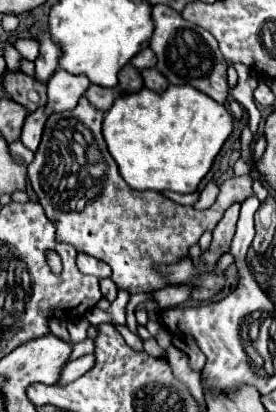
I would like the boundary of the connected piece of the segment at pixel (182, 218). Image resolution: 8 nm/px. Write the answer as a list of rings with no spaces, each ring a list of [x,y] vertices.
[[[86,96],[68,112],[48,116],[42,142],[34,162],[28,166],[28,178],[46,216],[56,226],[56,240],[72,244],[76,252],[94,256],[112,268],[112,280],[118,288],[136,294],[166,286],[156,272],[160,264],[176,264],[188,256],[188,248],[198,244],[206,230],[214,230],[232,204],[242,204],[252,196],[252,174],[234,176],[220,186],[216,202],[208,210],[180,206],[160,192],[136,192],[120,176],[116,162],[106,150],[102,138],[104,112],[96,110]]]

